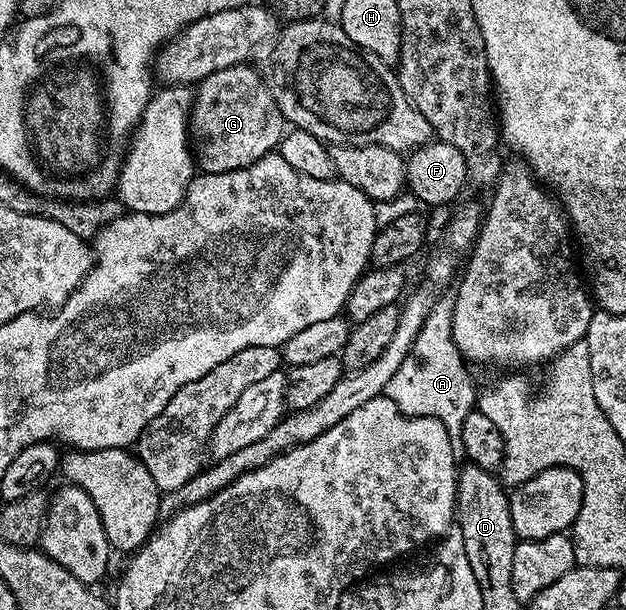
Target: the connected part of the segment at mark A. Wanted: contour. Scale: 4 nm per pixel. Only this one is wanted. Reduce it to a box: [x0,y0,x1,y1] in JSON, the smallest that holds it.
[383,294,479,447]

